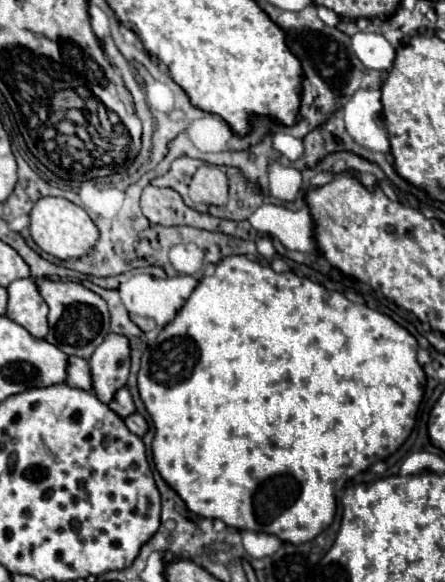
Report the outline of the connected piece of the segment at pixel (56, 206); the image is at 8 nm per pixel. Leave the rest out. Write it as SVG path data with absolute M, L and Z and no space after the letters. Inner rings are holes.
M41 197L33 209L31 209L31 223L29 231L33 241L49 255L57 259L71 259L71 257L83 257L87 255L95 241L99 239L99 229L91 221L91 217L85 213L85 209L73 205L67 199L61 197Z

